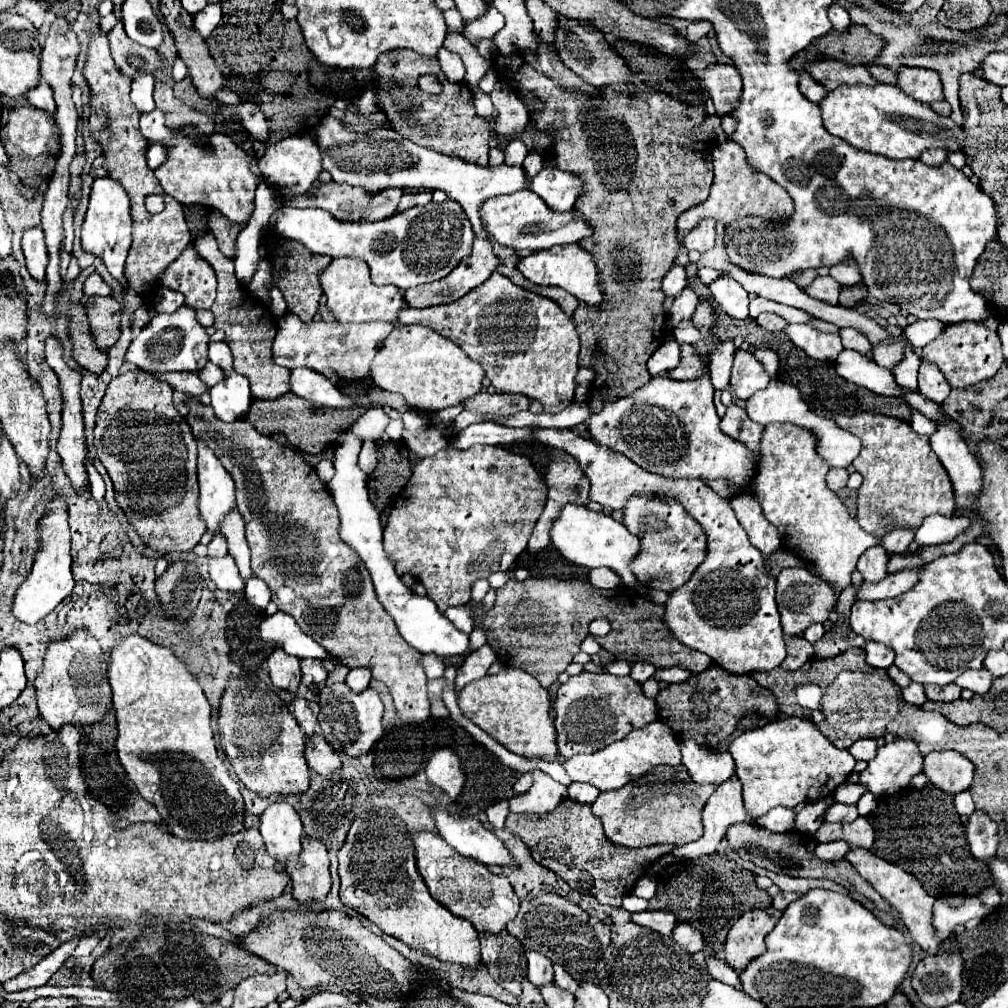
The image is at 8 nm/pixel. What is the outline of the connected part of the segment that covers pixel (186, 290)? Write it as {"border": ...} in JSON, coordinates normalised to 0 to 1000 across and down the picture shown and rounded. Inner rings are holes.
{"border":[[[191,244],[166,264],[160,282],[180,290],[186,304],[195,308],[209,306],[213,300],[213,270],[201,256],[197,256]]]}

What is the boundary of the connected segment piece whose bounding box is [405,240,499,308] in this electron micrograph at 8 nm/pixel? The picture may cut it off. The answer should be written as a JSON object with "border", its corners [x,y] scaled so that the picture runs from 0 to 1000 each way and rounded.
{"border":[[[471,238],[469,240],[469,250],[467,254],[459,256],[459,260],[455,260],[455,264],[441,276],[438,276],[436,280],[430,280],[430,282],[420,282],[420,284],[414,284],[414,286],[408,286],[402,290],[402,302],[408,304],[408,306],[426,306],[426,304],[432,304],[432,302],[447,302],[451,298],[455,298],[457,294],[461,294],[465,288],[469,288],[471,284],[479,282],[487,270],[493,266],[493,254],[489,252],[487,248],[487,242],[483,238]]]}

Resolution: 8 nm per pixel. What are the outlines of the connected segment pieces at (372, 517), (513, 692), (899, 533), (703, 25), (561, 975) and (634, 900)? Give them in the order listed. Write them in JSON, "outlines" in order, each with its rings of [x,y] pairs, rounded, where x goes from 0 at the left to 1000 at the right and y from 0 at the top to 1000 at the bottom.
{"outlines":[[[[340,429],[336,433],[334,444],[332,444],[332,466],[334,468],[324,484],[328,488],[336,508],[336,516],[338,516],[336,518],[336,532],[340,538],[344,538],[344,542],[348,542],[348,546],[354,548],[354,552],[358,554],[358,558],[366,565],[376,597],[380,599],[384,609],[392,615],[396,629],[402,633],[402,637],[406,641],[410,641],[412,645],[416,645],[420,649],[430,647],[430,649],[439,651],[439,653],[459,651],[465,647],[465,631],[455,627],[449,621],[449,617],[445,617],[445,613],[434,605],[434,601],[428,593],[416,591],[408,583],[404,583],[398,577],[398,573],[394,571],[390,558],[384,554],[384,550],[380,546],[378,514],[376,514],[372,502],[366,498],[364,470],[358,468],[358,464],[354,462],[354,452],[358,448],[358,442],[360,442],[358,435],[350,433],[348,429]]],[[[497,663],[489,671],[465,677],[455,688],[457,706],[505,746],[525,754],[555,754],[551,714],[547,710],[545,687],[521,665]]],[[[890,524],[874,534],[874,542],[878,542],[884,550],[896,550],[900,546],[900,542],[906,538],[906,532],[908,532],[906,526]]],[[[695,20],[695,22],[686,22],[686,24],[682,26],[682,30],[680,30],[680,38],[689,44],[689,42],[691,42],[693,38],[697,38],[703,30],[705,30],[705,24],[699,22],[699,20]]],[[[551,958],[551,976],[566,986],[572,986],[572,982],[574,982],[574,976],[557,958]]],[[[624,887],[622,891],[618,891],[618,901],[622,905],[638,905],[638,903],[642,903],[642,893],[638,893],[630,887]]]]}

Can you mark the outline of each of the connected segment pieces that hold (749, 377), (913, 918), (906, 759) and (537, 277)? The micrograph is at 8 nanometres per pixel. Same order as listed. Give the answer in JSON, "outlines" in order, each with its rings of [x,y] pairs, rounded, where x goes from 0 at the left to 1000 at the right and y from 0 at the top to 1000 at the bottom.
{"outlines":[[[[741,347],[729,349],[729,359],[725,367],[725,385],[733,397],[743,397],[751,387],[761,385],[765,373],[757,361]]],[[[850,841],[848,845],[842,845],[840,853],[892,905],[896,917],[900,919],[900,923],[902,923],[902,927],[906,931],[906,935],[910,935],[920,946],[930,946],[932,938],[934,938],[934,933],[930,931],[928,921],[924,917],[924,913],[926,913],[926,897],[928,897],[930,891],[920,887],[918,881],[914,879],[914,875],[906,867],[892,861],[890,857],[884,857],[884,855],[880,855],[876,851],[870,851],[868,847],[864,847],[858,841]]],[[[888,732],[882,738],[876,738],[870,746],[870,750],[862,756],[862,760],[854,766],[854,778],[860,780],[862,786],[876,790],[876,788],[888,788],[896,782],[900,782],[902,774],[916,764],[916,748],[912,744],[912,738],[904,732]]],[[[561,242],[561,244],[549,244],[545,248],[529,250],[527,254],[517,258],[517,272],[537,284],[555,284],[568,292],[572,298],[578,298],[586,304],[596,302],[596,286],[592,276],[590,258],[584,250],[580,250],[574,242]]]]}

